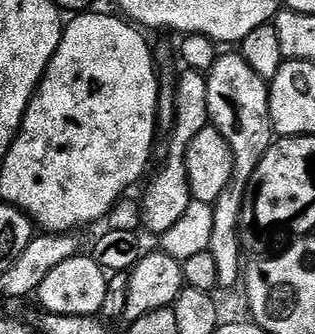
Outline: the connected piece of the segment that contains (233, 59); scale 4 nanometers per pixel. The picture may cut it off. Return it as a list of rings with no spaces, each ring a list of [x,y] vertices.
[[[238,53],[221,56],[207,78],[207,105],[211,124],[216,127],[231,147],[234,157],[234,169],[231,181],[212,204],[213,227],[208,250],[217,264],[219,290],[232,289],[242,279],[242,261],[240,263],[239,223],[241,206],[244,203],[245,189],[257,168],[258,161],[268,151],[274,141],[274,132],[269,117],[268,83],[253,70]]]

